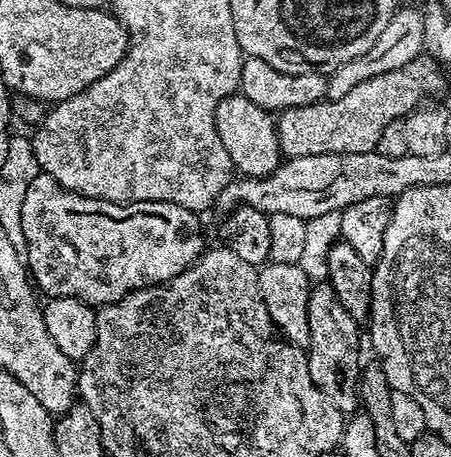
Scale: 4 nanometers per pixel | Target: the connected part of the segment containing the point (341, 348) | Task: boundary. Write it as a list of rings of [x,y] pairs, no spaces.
[[[323,281],[312,285],[309,296],[309,345],[306,347],[309,376],[313,376],[313,384],[333,400],[333,408],[337,408],[345,416],[350,416],[360,409],[359,376],[359,330],[360,323],[345,312],[341,300],[333,292],[331,283]]]

